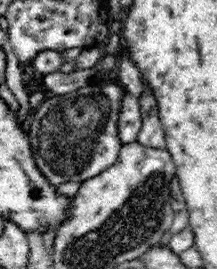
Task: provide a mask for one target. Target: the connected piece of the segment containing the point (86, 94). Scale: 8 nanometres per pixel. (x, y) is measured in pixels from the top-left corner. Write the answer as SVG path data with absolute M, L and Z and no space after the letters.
M115 80L101 87L90 84L77 91L45 99L31 111L26 122L27 135L35 164L49 184L81 184L115 164L123 146L118 135L117 122L120 119L125 93L127 92L123 86Z

